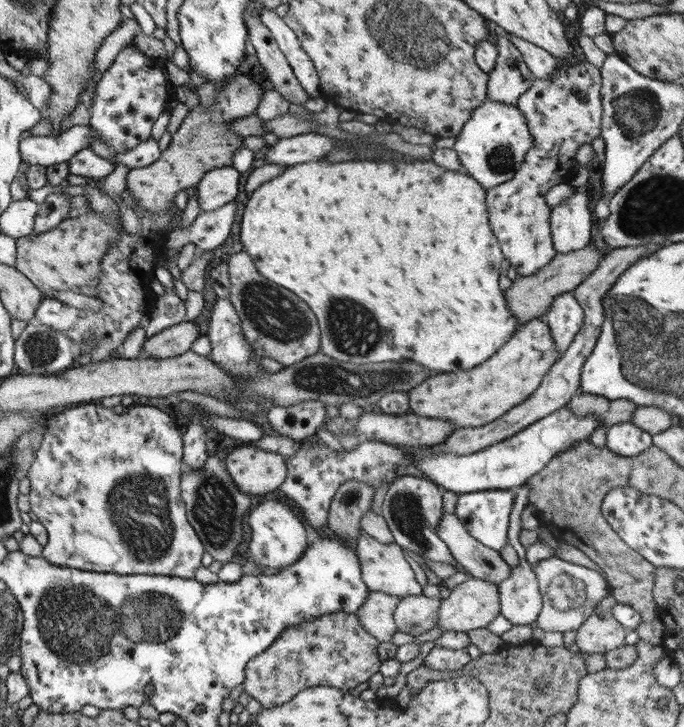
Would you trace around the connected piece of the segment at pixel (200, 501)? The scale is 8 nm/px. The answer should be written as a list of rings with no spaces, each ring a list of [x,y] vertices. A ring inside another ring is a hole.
[[[208,456],[204,468],[197,471],[188,470],[188,466],[183,466],[179,481],[188,522],[200,537],[205,552],[218,562],[229,563],[236,556],[238,546],[242,544],[242,520],[252,506],[249,494],[237,488],[218,456]]]

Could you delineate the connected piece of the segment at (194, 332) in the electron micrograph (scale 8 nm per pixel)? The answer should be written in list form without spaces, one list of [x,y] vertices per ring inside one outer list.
[[[194,321],[174,324],[145,340],[142,346],[142,358],[160,360],[181,356],[190,350],[200,336],[200,328]]]

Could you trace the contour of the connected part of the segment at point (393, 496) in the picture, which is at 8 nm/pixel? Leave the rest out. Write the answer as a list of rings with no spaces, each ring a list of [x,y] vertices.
[[[400,475],[390,484],[384,501],[382,502],[382,515],[388,528],[394,535],[397,545],[403,550],[412,550],[426,560],[453,564],[460,572],[463,566],[452,556],[448,545],[438,536],[439,520],[444,514],[443,490],[430,479],[419,478],[412,475]]]

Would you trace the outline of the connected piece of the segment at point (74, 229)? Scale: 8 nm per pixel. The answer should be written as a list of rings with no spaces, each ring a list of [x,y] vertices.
[[[89,211],[75,218],[67,217],[48,232],[17,238],[16,267],[40,289],[44,298],[53,298],[45,296],[62,290],[97,296],[103,254],[119,240],[117,222],[114,215],[109,217]]]

